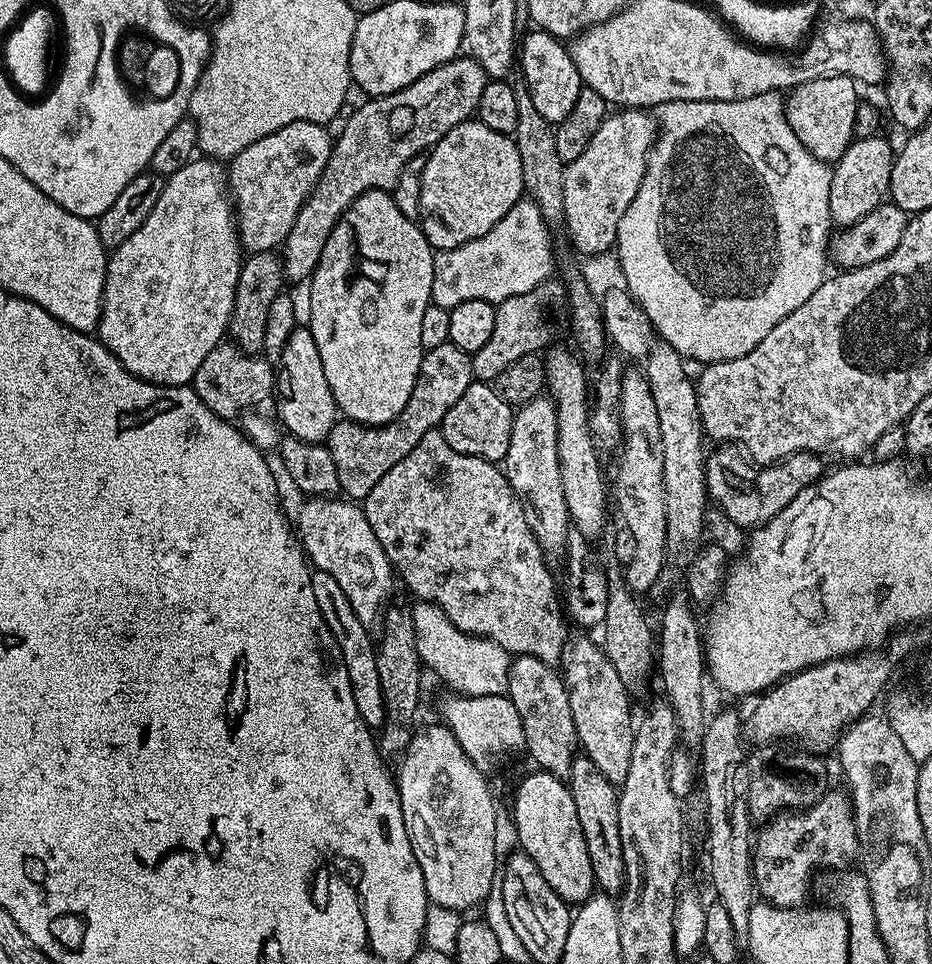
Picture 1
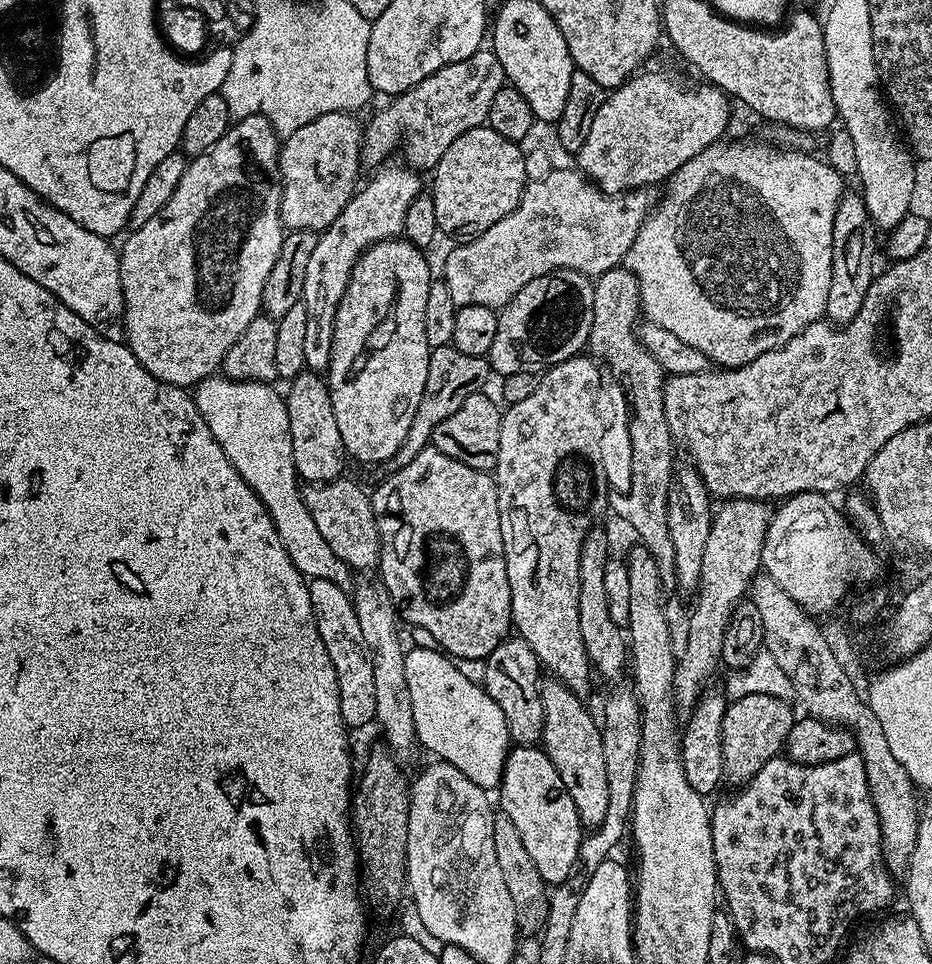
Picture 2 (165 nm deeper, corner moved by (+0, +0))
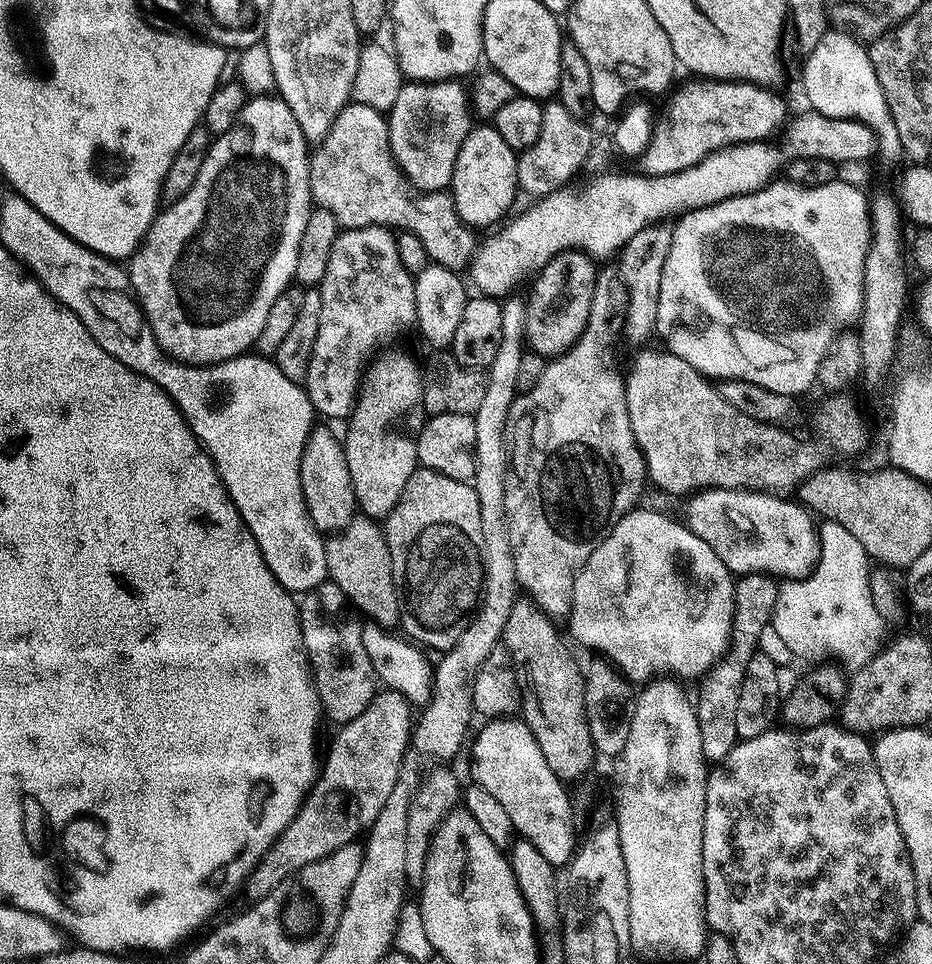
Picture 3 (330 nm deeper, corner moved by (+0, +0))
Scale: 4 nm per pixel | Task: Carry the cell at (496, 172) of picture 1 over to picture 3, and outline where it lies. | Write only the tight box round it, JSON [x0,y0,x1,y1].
[450,126,518,229]

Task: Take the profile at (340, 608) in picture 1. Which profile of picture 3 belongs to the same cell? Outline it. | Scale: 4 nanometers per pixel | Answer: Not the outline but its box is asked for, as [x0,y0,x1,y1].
[298,579,378,725]

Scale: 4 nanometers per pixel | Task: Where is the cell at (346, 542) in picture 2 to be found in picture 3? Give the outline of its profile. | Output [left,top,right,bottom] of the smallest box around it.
[324,514,402,630]

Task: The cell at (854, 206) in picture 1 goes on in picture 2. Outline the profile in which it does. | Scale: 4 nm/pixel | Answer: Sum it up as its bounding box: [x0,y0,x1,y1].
[824,190,876,326]

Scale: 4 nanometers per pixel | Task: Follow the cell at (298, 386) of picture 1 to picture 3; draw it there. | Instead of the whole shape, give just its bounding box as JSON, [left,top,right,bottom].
[300,422,358,534]

